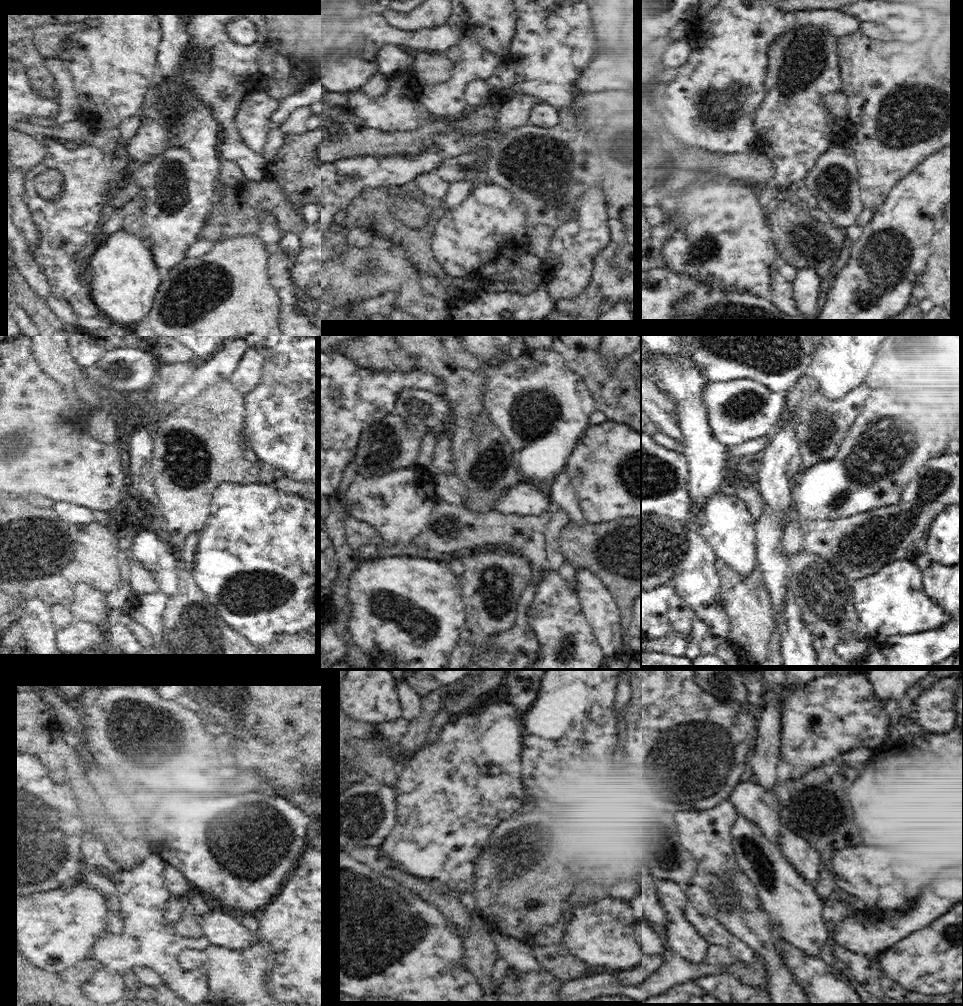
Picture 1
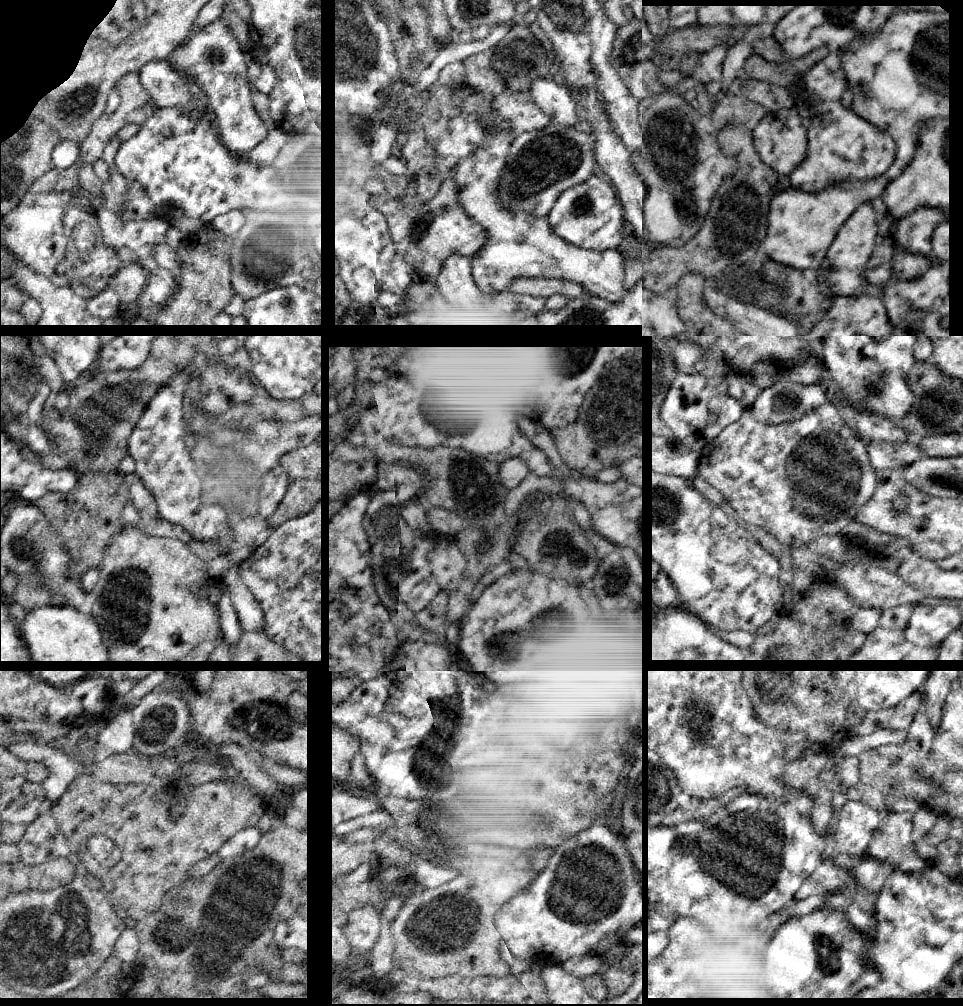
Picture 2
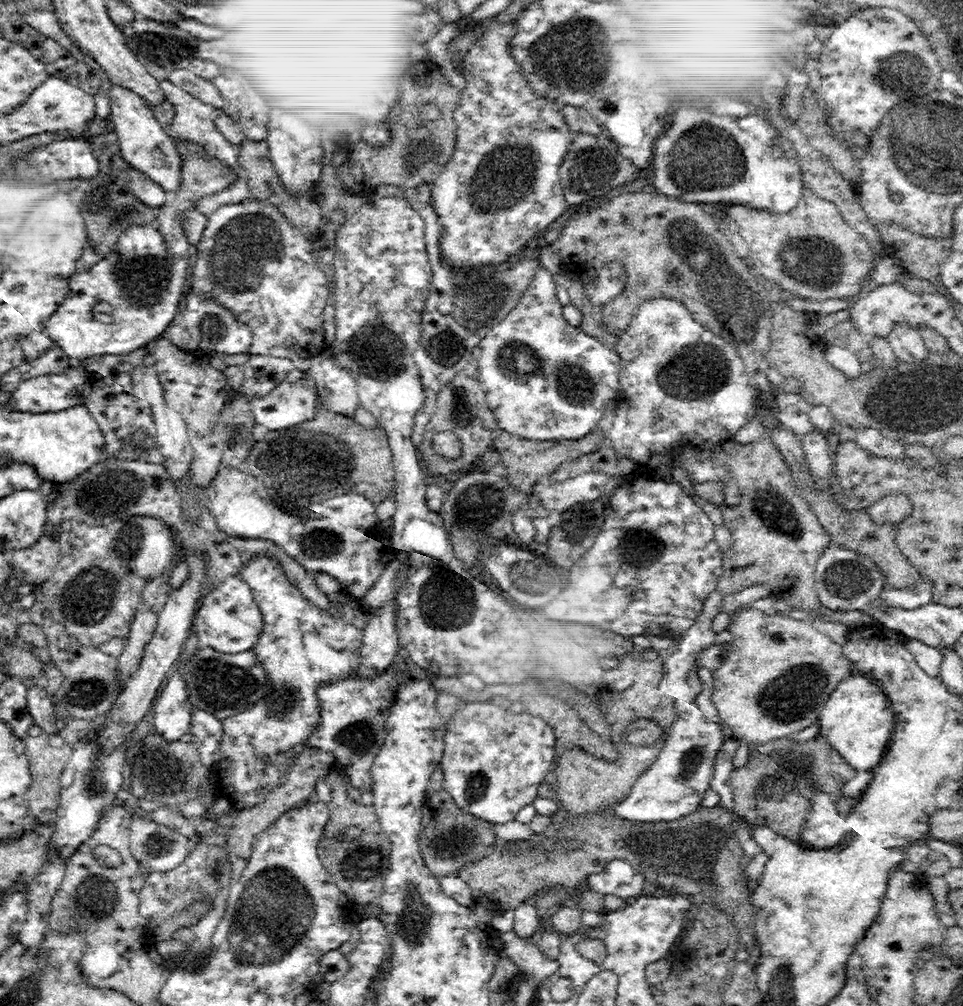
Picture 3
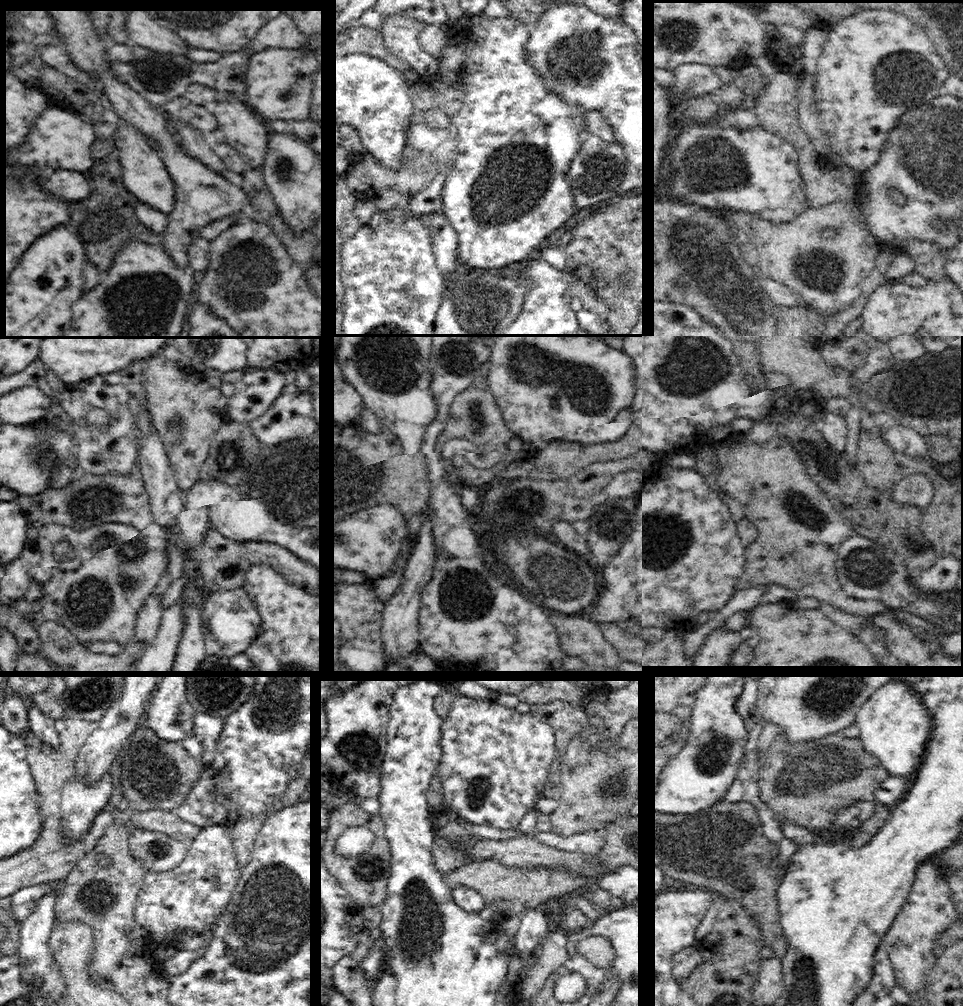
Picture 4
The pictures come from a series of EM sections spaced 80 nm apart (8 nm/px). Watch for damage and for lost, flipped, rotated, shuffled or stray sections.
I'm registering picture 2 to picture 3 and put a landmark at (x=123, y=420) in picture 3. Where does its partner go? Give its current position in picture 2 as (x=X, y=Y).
(x=778, y=284)

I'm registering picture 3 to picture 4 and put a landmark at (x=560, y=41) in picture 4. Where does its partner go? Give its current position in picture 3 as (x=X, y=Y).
(x=556, y=36)

